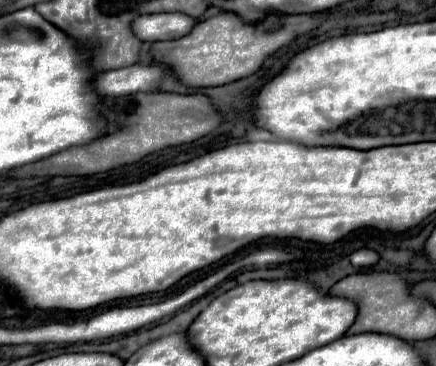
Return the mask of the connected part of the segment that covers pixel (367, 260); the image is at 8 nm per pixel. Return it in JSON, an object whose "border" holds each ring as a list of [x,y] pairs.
{"border":[[[359,248],[351,254],[351,264],[357,268],[369,268],[379,260],[379,254],[371,248]]]}

